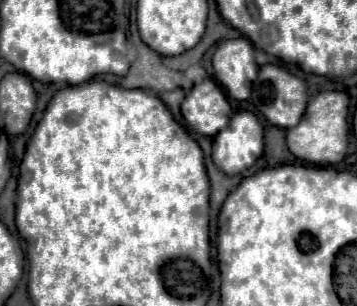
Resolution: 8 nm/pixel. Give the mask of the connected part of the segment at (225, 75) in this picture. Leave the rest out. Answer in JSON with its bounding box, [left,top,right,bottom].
[211,37,257,101]

